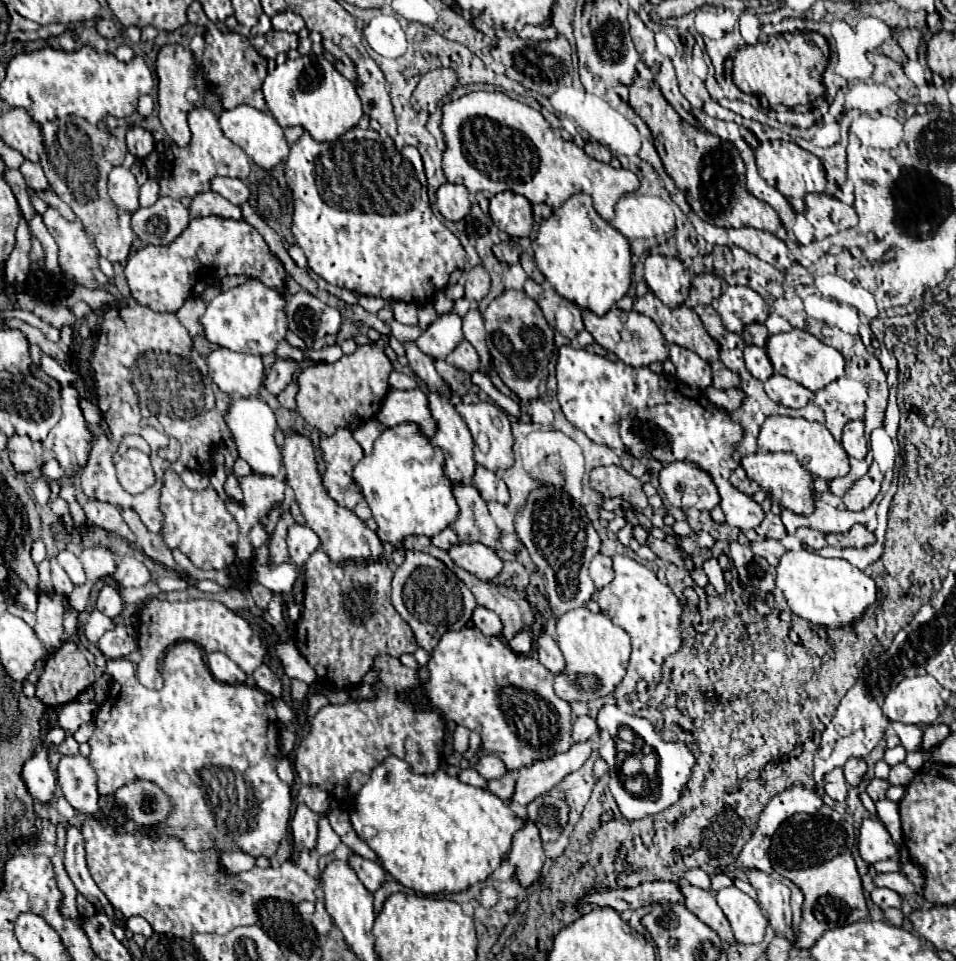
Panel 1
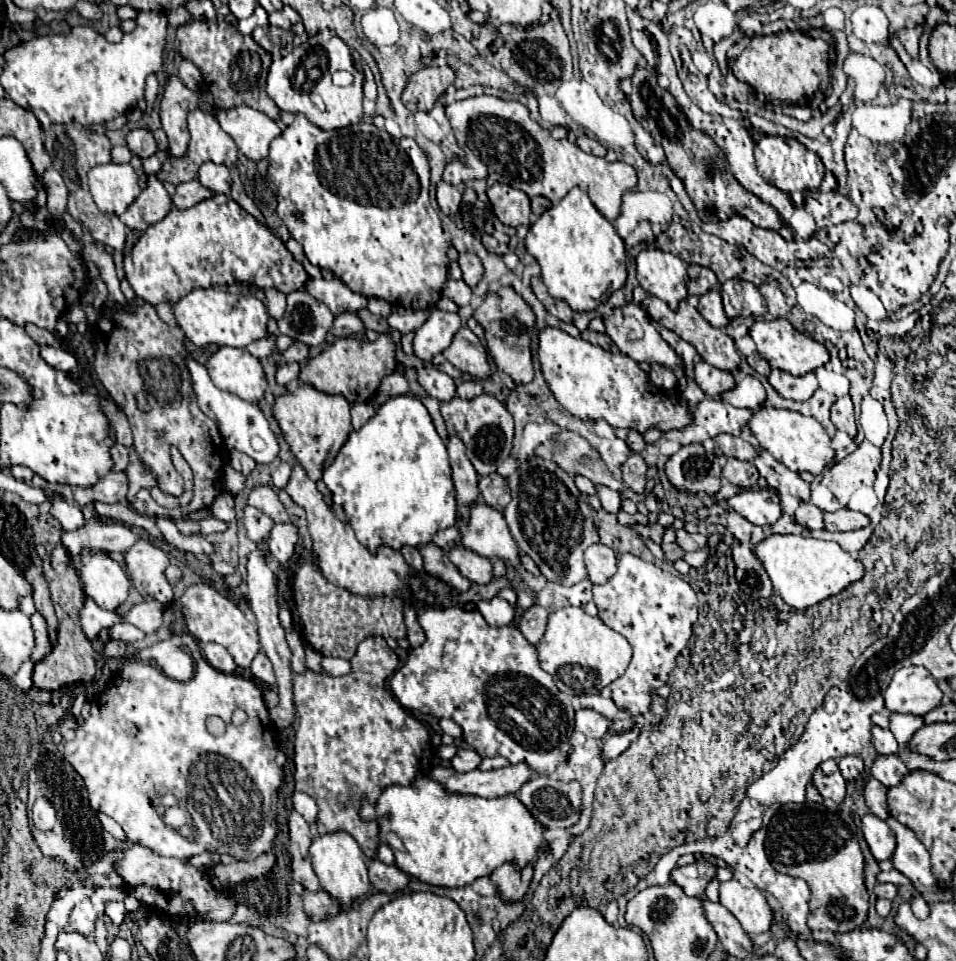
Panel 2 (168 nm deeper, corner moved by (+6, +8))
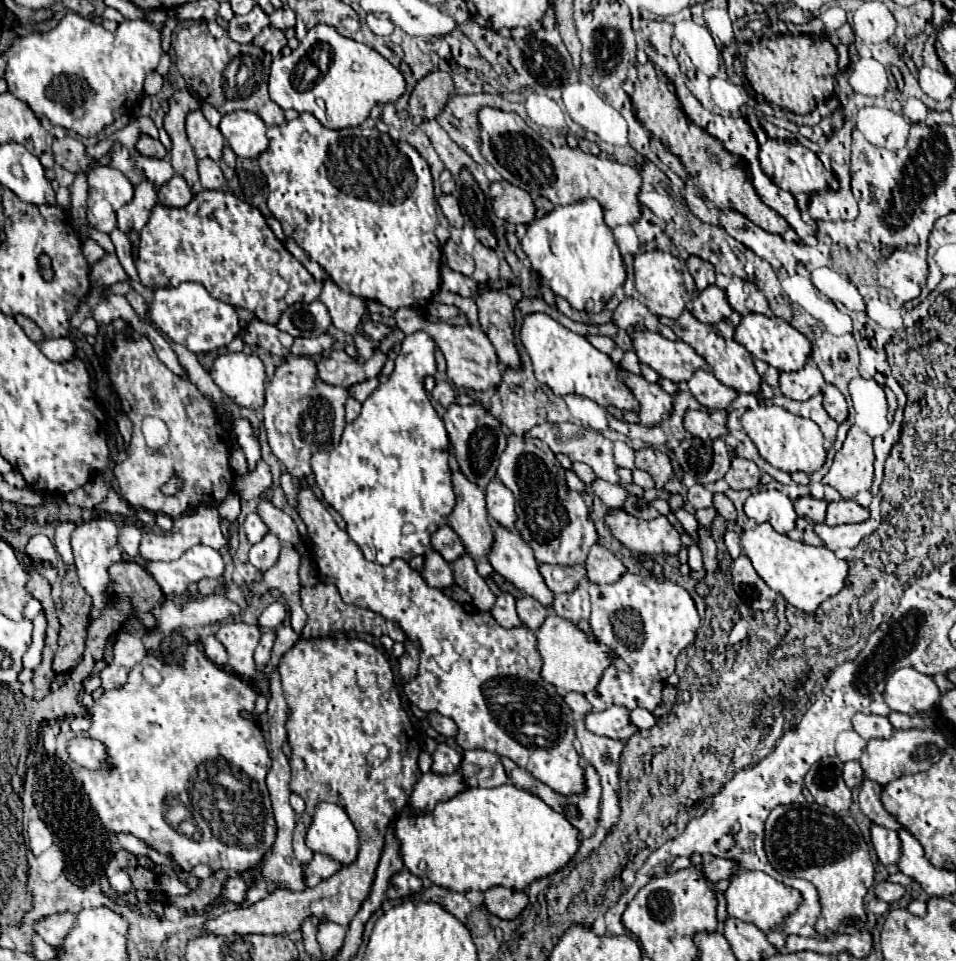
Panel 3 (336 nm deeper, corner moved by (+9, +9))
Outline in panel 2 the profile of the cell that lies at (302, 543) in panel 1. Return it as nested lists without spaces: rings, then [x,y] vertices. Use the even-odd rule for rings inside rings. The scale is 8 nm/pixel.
[[[277,523],[269,533],[269,555],[275,557],[279,563],[287,563],[295,553],[297,543],[297,527],[291,523]]]

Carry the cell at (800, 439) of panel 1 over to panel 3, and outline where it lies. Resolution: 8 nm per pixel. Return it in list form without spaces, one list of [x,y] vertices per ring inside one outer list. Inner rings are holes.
[[[758,406],[752,410],[746,410],[742,416],[742,426],[754,446],[758,448],[760,456],[770,462],[774,468],[784,470],[788,474],[792,472],[806,472],[808,476],[822,468],[826,460],[826,448],[824,448],[824,436],[816,422],[796,416],[780,406]]]

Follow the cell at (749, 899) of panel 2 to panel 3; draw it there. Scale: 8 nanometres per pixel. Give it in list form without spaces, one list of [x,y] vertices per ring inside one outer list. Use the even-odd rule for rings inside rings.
[[[738,870],[730,878],[730,886],[724,892],[724,898],[728,902],[730,916],[740,918],[744,922],[752,922],[762,932],[776,928],[784,920],[784,916],[794,912],[796,906],[800,904],[800,894],[796,894],[796,890],[784,886],[782,882],[774,880],[772,876],[768,876],[764,872],[748,872],[748,870]]]

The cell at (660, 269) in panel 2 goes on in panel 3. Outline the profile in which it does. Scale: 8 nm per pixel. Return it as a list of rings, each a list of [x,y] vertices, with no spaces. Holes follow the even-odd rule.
[[[652,250],[652,252],[642,252],[634,258],[634,276],[636,276],[636,290],[642,294],[644,304],[648,310],[656,316],[666,316],[666,318],[678,318],[680,312],[686,308],[686,300],[690,300],[696,292],[694,280],[688,274],[686,262],[680,258]]]

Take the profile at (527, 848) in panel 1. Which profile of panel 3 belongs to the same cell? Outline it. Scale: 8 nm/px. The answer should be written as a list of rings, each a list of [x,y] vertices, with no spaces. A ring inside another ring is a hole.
[[[494,886],[484,892],[484,906],[492,910],[492,914],[496,914],[498,918],[506,918],[506,920],[514,918],[524,910],[526,904],[528,904],[528,896],[524,890]]]

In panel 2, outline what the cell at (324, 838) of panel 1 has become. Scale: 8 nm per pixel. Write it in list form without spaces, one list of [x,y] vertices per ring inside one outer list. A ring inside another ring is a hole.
[[[295,791],[295,795],[293,795],[293,809],[295,809],[297,813],[301,813],[303,819],[305,819],[309,825],[315,825],[315,821],[317,821],[317,811],[319,811],[315,799],[311,799],[311,797],[305,795],[305,793]]]

